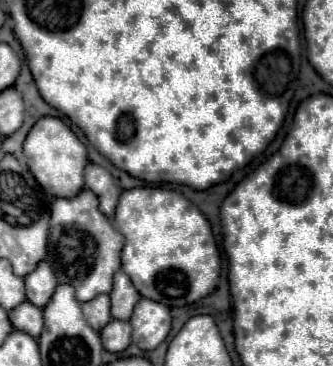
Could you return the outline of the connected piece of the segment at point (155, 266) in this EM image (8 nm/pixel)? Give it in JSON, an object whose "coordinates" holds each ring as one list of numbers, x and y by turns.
{"coordinates":[[163,187,125,189,119,197,113,225,127,241,121,253,123,271,143,297,167,307,181,307,195,303,217,287,221,257,211,227,181,193]]}

